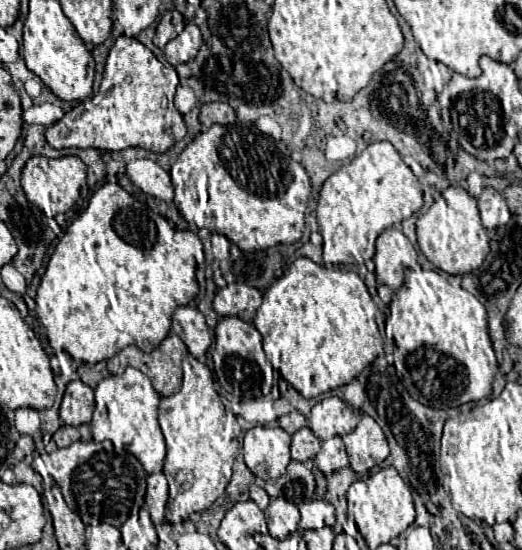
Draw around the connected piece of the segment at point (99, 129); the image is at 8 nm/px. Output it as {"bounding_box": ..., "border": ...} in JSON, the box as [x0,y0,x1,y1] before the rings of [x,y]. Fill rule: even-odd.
{"bounding_box":[46,35,186,153],"border":[[[120,35],[110,49],[100,91],[84,99],[60,121],[46,129],[46,141],[54,149],[80,147],[120,151],[126,147],[144,147],[164,153],[186,135],[182,115],[174,105],[179,77],[173,66],[163,65],[138,39]]]}

